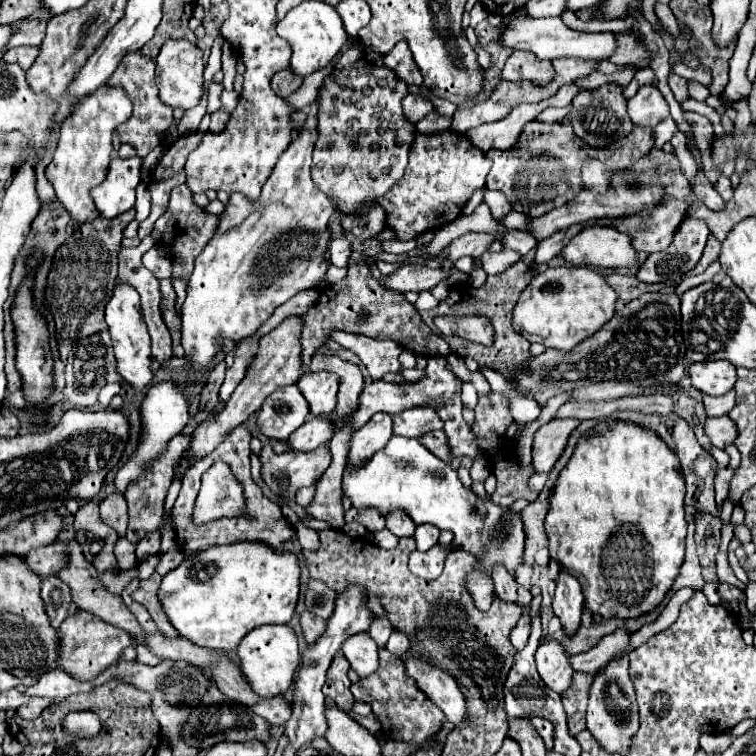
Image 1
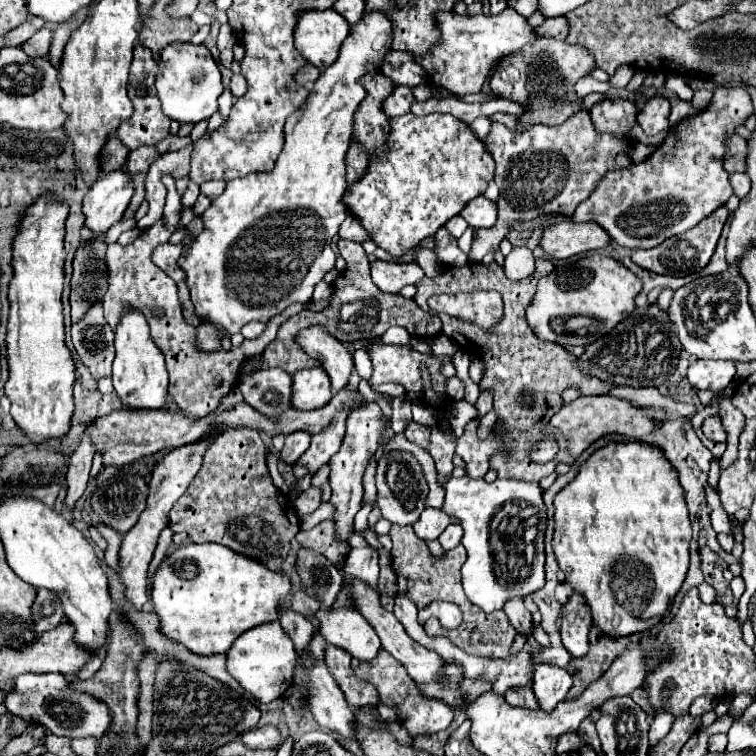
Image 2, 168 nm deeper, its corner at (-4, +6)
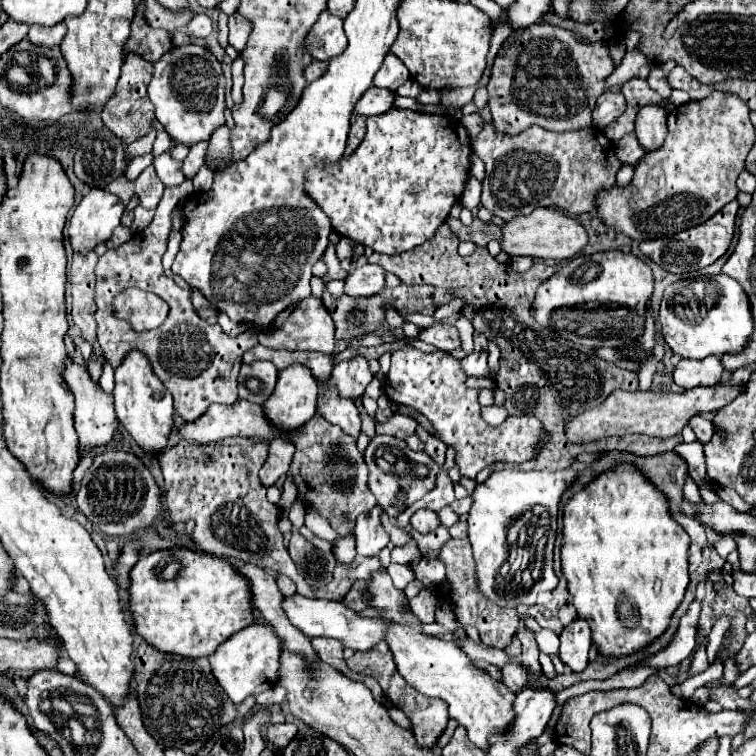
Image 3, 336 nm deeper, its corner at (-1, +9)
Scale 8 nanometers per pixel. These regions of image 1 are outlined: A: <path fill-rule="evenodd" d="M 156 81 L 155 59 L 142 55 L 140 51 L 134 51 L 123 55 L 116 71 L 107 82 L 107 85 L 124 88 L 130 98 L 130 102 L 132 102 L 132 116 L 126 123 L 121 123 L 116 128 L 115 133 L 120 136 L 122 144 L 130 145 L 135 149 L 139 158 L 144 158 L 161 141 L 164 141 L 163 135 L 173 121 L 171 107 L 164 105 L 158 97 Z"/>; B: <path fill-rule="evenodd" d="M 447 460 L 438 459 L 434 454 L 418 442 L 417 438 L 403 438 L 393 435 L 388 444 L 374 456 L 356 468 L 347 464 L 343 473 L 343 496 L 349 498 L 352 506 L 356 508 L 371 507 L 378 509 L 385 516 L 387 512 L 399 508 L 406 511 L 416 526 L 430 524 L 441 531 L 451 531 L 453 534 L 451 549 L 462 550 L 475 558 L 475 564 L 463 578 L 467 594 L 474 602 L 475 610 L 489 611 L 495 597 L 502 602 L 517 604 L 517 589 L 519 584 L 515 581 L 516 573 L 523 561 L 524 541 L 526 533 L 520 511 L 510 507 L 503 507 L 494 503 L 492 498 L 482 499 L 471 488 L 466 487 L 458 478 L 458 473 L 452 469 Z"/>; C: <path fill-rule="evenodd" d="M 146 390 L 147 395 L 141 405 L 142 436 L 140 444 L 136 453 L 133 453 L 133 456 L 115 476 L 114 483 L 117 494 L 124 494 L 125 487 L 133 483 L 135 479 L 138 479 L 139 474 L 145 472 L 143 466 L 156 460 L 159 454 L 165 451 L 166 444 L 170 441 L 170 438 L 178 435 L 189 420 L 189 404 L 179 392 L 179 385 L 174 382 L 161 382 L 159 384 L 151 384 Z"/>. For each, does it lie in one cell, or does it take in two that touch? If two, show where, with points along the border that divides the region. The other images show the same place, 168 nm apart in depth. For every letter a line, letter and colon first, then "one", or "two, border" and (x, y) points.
A: one
B: two, border (514, 578), (499, 564), (494, 569), (492, 579), (494, 593), (497, 596)
C: one

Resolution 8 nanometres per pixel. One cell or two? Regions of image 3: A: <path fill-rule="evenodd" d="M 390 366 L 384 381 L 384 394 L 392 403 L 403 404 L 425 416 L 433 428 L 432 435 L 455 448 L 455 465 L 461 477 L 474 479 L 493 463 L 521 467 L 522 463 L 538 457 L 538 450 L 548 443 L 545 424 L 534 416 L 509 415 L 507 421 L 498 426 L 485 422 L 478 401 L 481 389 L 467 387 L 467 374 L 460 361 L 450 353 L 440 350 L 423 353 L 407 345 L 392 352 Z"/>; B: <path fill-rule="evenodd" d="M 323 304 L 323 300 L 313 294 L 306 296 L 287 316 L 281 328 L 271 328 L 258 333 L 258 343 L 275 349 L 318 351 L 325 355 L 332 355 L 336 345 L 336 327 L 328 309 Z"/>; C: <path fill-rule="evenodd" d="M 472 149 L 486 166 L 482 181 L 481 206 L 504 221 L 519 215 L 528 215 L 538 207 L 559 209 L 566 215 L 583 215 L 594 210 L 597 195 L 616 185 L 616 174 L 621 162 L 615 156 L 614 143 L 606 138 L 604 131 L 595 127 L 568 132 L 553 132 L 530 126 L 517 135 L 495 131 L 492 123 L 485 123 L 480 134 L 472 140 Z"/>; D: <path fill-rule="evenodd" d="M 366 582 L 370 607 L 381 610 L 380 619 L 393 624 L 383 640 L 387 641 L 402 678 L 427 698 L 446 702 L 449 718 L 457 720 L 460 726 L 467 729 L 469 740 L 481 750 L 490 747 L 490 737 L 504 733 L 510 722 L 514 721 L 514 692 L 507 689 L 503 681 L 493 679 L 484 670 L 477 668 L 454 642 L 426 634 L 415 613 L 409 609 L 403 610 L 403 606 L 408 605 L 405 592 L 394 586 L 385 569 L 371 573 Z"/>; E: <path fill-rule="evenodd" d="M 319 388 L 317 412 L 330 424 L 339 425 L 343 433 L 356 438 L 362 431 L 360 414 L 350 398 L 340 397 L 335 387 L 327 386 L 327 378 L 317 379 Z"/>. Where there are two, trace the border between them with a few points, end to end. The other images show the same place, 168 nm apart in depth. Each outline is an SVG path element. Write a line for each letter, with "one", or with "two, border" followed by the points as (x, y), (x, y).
A: one
B: one
C: one
D: one
E: one

